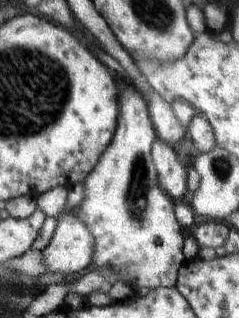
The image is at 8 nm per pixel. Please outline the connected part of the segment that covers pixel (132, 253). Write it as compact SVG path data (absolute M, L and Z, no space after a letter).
M132 85L126 90L117 90L117 98L119 98L117 128L107 150L101 154L97 164L84 180L85 199L76 208L77 218L93 234L95 246L91 260L100 270L109 268L123 282L135 280L135 284L139 287L173 288L177 284L177 272L186 261L183 256L185 236L174 211L176 202L165 194L157 180L152 146L158 137L149 118L148 103Z

